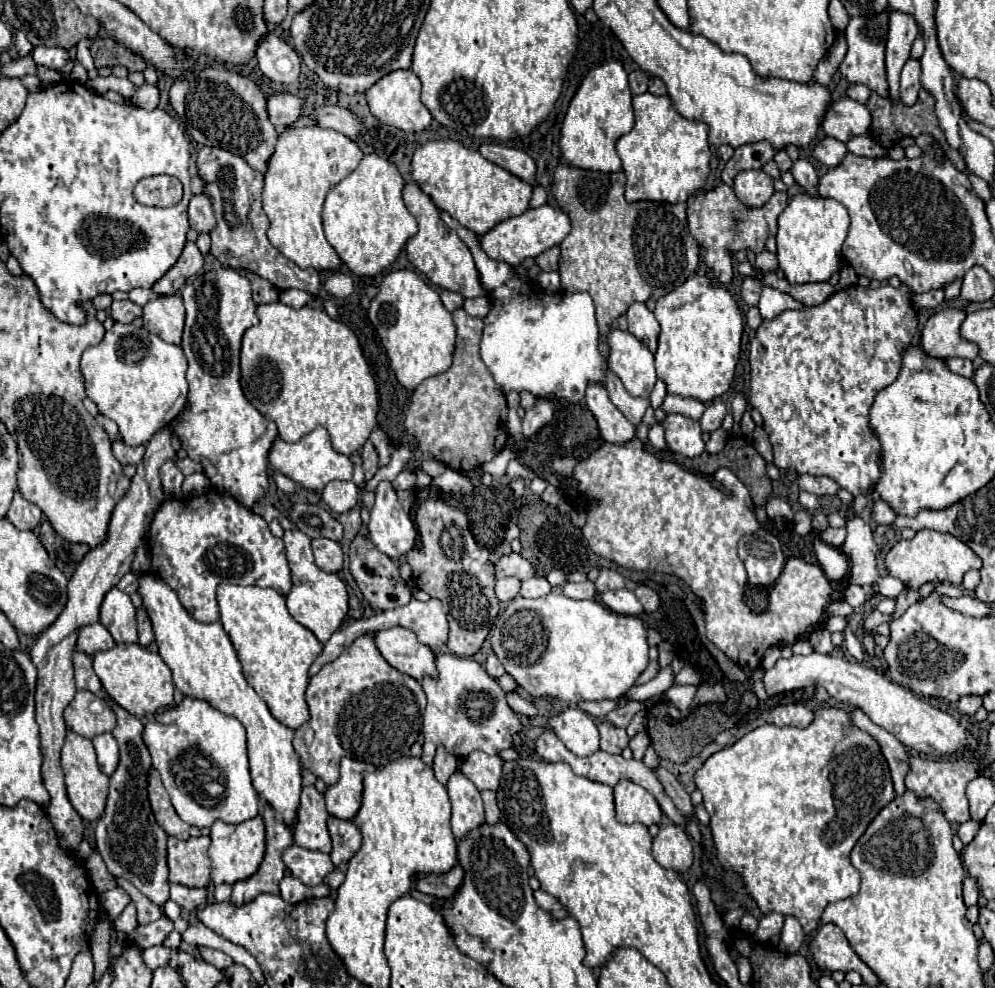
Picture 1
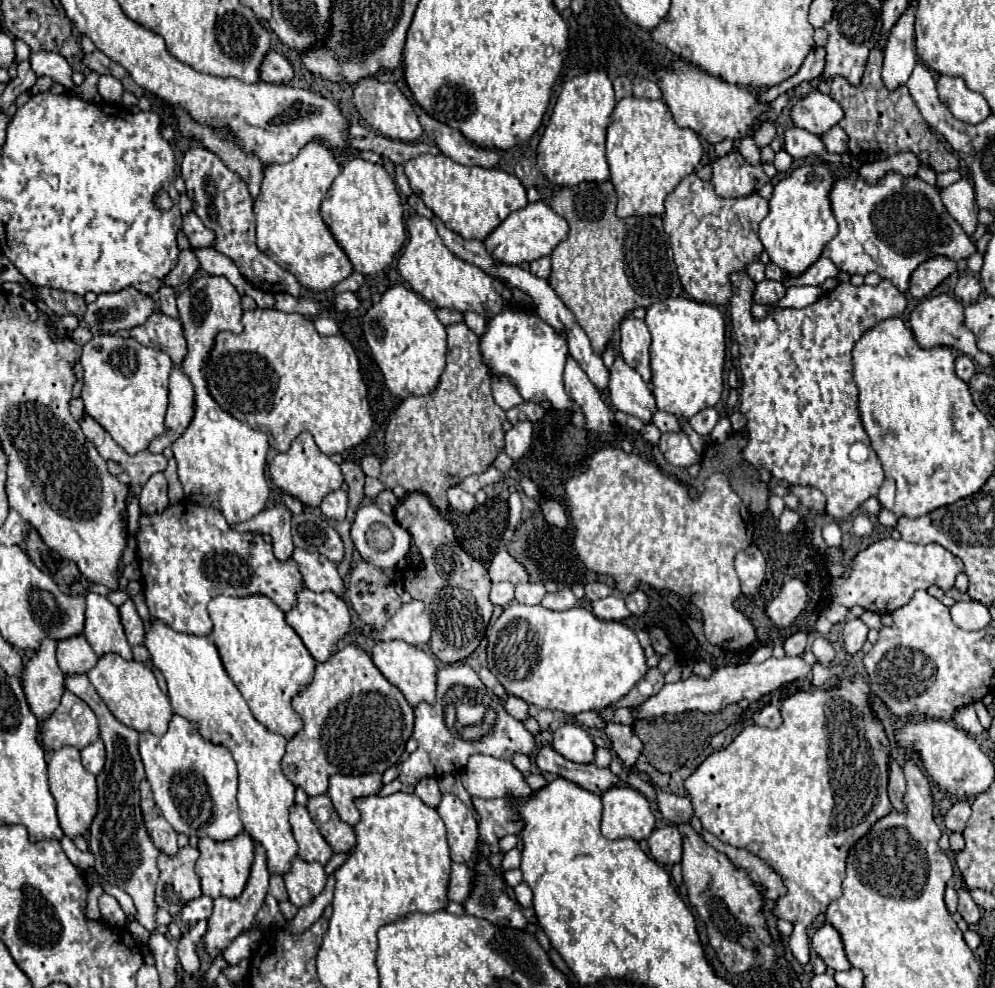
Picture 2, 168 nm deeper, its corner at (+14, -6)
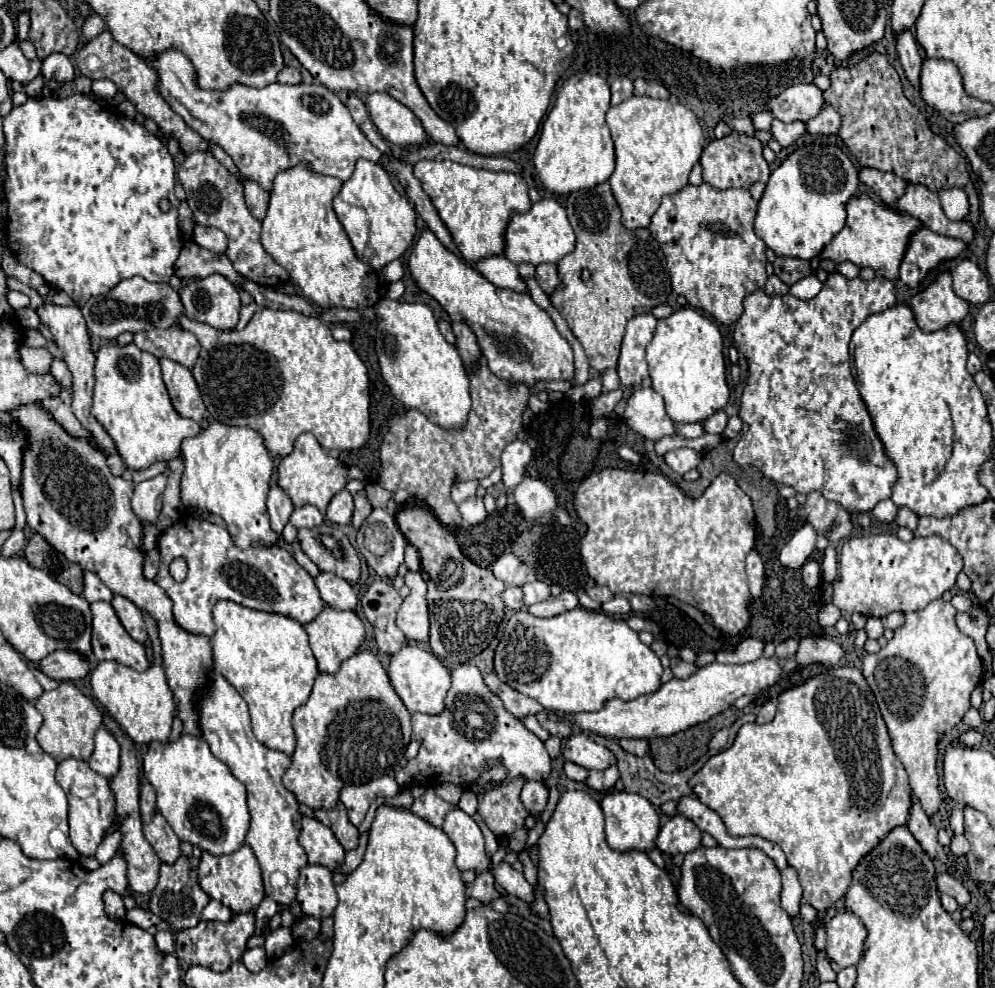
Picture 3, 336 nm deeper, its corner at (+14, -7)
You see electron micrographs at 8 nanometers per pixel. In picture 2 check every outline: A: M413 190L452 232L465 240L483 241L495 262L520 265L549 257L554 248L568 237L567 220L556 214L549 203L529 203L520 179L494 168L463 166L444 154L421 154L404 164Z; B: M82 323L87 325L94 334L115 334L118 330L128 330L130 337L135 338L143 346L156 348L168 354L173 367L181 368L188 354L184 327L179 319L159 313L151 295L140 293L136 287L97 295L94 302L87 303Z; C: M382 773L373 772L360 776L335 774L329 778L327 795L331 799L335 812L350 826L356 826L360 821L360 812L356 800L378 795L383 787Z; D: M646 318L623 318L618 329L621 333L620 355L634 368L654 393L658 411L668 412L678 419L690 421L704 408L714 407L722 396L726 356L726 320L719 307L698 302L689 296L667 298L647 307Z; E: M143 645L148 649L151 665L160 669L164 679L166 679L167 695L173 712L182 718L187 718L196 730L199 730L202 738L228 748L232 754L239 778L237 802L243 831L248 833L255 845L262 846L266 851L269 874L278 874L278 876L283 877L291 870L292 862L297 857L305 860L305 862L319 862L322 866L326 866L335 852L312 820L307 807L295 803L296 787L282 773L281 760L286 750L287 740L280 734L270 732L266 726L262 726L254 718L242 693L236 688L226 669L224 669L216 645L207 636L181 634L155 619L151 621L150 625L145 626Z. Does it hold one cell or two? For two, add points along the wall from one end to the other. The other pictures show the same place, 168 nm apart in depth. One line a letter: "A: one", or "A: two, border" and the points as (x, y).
A: two, border (528, 202), (523, 207), (512, 211), (482, 240)
B: two, border (157, 312), (151, 313), (142, 323), (135, 325), (129, 331)
C: one
D: two, border (645, 319), (644, 322), (650, 334), (648, 348), (650, 383)
E: two, border (294, 802), (288, 809), (288, 820), (293, 838), (298, 846), (297, 856)

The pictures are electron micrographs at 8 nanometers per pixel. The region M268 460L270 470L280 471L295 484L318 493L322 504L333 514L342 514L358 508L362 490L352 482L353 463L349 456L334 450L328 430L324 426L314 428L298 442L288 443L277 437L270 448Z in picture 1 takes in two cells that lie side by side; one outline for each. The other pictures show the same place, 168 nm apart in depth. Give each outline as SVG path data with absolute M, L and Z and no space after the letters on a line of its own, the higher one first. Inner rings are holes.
M318 426L309 434L305 434L298 442L288 443L277 437L274 439L269 455L270 470L280 471L286 478L290 478L295 484L304 489L321 493L326 484L333 480L352 480L353 463L349 456L344 456L334 450L328 430L324 426Z
M333 480L319 493L322 504L333 514L342 514L358 508L362 490L352 480Z

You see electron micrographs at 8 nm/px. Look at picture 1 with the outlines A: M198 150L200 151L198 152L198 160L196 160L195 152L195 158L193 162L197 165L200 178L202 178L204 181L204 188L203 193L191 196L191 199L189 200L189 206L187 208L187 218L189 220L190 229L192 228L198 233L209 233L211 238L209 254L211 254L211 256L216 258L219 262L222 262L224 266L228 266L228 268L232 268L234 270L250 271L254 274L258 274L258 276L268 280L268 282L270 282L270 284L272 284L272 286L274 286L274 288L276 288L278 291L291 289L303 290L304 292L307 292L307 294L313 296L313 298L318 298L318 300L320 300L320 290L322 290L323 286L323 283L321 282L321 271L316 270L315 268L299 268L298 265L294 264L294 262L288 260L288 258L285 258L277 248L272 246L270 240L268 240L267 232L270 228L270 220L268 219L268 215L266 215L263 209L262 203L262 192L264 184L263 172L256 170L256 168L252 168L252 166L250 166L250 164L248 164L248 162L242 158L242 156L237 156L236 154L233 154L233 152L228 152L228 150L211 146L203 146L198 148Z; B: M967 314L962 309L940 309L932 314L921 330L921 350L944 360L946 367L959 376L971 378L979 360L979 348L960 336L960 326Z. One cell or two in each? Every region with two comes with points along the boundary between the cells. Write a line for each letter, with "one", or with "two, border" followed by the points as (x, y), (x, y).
A: two, border (203, 192), (203, 195), (210, 203), (215, 219), (215, 225), (208, 232)
B: two, border (944, 360), (948, 357), (957, 356), (966, 357), (975, 362)

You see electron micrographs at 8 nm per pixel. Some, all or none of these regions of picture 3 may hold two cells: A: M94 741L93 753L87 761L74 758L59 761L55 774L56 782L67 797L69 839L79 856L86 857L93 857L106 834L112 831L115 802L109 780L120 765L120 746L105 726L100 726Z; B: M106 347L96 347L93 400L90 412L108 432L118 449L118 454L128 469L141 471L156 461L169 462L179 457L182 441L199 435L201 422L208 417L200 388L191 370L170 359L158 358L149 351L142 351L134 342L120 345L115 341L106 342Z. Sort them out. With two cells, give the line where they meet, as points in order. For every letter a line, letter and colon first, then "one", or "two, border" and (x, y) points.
A: two, border (87, 761), (94, 770), (109, 779)
B: two, border (159, 358), (161, 377), (171, 405), (178, 415), (191, 418), (199, 424)

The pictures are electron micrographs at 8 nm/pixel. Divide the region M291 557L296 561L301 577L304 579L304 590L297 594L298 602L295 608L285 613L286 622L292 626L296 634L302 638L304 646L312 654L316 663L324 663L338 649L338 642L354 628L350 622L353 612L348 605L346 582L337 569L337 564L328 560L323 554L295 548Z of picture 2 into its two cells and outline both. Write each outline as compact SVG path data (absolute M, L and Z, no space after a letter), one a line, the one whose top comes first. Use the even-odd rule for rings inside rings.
M295 548L291 557L296 561L305 587L312 592L333 592L336 596L346 596L346 582L337 569L337 564L323 554Z
M304 587L297 597L296 607L285 613L286 622L302 638L304 646L308 648L316 663L324 663L337 651L338 642L354 628L350 622L350 614L353 618L353 612L348 605L348 600L344 596L336 596L333 592L317 593Z

